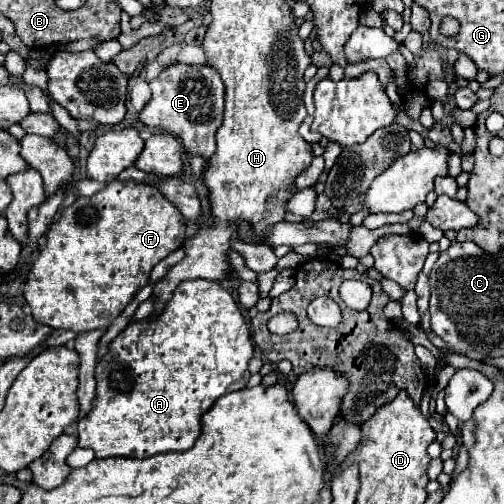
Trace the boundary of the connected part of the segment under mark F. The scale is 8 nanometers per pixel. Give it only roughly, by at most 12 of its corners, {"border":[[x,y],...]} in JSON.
{"border":[[152,184],[60,212],[24,298],[50,328],[108,330],[186,236]]}

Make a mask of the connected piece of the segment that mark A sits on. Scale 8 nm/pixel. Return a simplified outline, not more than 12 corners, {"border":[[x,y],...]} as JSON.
{"border":[[180,282],[96,366],[78,446],[96,458],[192,448],[246,388],[234,298]]}

